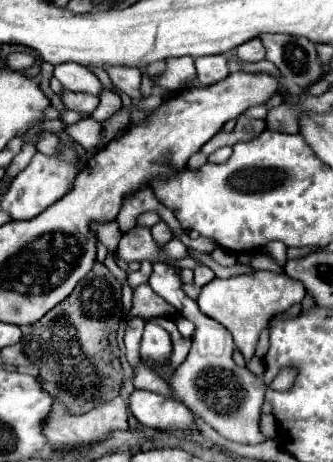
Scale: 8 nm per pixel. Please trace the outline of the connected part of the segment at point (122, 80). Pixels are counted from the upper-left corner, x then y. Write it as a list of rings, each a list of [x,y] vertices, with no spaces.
[[[108,68],[106,70],[112,84],[122,90],[124,94],[128,94],[132,100],[142,100],[144,96],[140,94],[140,78],[142,72],[138,68]]]

